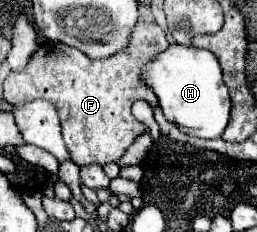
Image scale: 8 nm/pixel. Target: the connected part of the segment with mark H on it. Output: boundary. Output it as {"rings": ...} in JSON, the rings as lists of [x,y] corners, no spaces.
{"rings":[[[173,44],[169,46],[167,52],[159,54],[159,58],[155,58],[143,72],[143,80],[153,88],[153,92],[159,98],[159,106],[165,114],[165,118],[173,124],[177,124],[185,134],[189,136],[197,136],[197,138],[221,138],[227,124],[229,124],[229,114],[231,114],[231,98],[227,92],[227,86],[221,78],[221,68],[217,58],[201,48],[193,48],[193,46],[179,46]]]}

